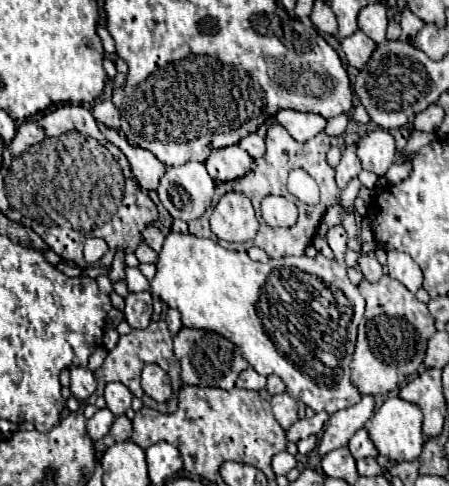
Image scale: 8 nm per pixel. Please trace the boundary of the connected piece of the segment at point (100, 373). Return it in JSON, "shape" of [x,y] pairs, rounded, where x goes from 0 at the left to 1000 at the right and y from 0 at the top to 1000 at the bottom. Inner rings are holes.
{"shape":[[[363,656],[354,660],[336,660],[327,677],[296,677],[287,689],[265,693],[265,706],[252,722],[243,722],[234,747],[212,763],[212,784],[216,784],[216,805],[212,809],[229,809],[229,796],[247,784],[265,784],[274,792],[283,792],[292,800],[292,809],[301,817],[314,821],[314,805],[310,805],[310,772],[314,759],[332,747],[350,747],[363,763],[372,763],[381,772],[385,784],[385,809],[399,809],[399,800],[408,796],[403,780],[399,780],[399,739],[385,726],[385,702],[381,702],[381,685],[372,677],[372,665]]]}

